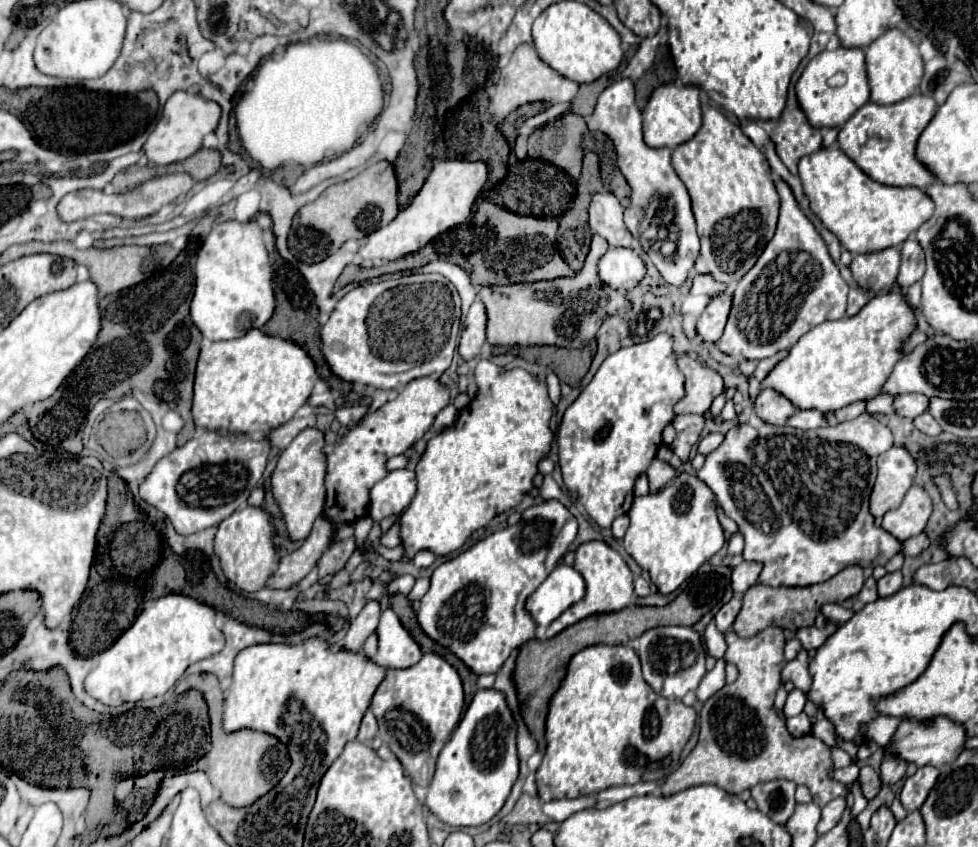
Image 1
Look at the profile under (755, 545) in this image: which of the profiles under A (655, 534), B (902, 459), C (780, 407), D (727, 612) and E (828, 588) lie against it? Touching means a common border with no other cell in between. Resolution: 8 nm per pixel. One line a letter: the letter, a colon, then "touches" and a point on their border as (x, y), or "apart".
A: touches (709, 488)
B: touches (875, 479)
C: touches (773, 423)
D: apart
E: touches (813, 583)

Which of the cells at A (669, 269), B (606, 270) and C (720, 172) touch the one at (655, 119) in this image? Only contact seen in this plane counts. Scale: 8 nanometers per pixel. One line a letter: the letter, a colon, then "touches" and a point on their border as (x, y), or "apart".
A: touches (645, 141)
B: apart
C: touches (698, 128)

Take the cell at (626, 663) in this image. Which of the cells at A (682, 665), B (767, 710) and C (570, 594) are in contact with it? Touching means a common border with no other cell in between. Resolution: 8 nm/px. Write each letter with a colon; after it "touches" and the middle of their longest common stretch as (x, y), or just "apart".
A: touches (644, 676)
B: touches (674, 770)
C: apart

